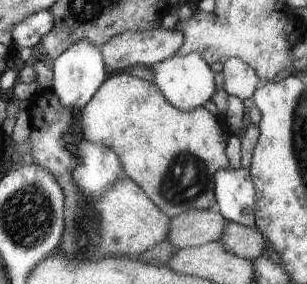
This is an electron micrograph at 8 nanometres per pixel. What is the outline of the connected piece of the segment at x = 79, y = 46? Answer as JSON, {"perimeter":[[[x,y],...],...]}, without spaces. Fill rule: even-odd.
{"perimeter":[[[77,41],[73,43],[61,57],[57,57],[51,63],[51,93],[55,93],[59,97],[59,101],[63,103],[63,107],[75,107],[77,117],[81,117],[81,109],[93,99],[93,95],[101,89],[101,85],[109,79],[109,71],[105,65],[105,57],[101,53],[101,49],[89,41]]]}

